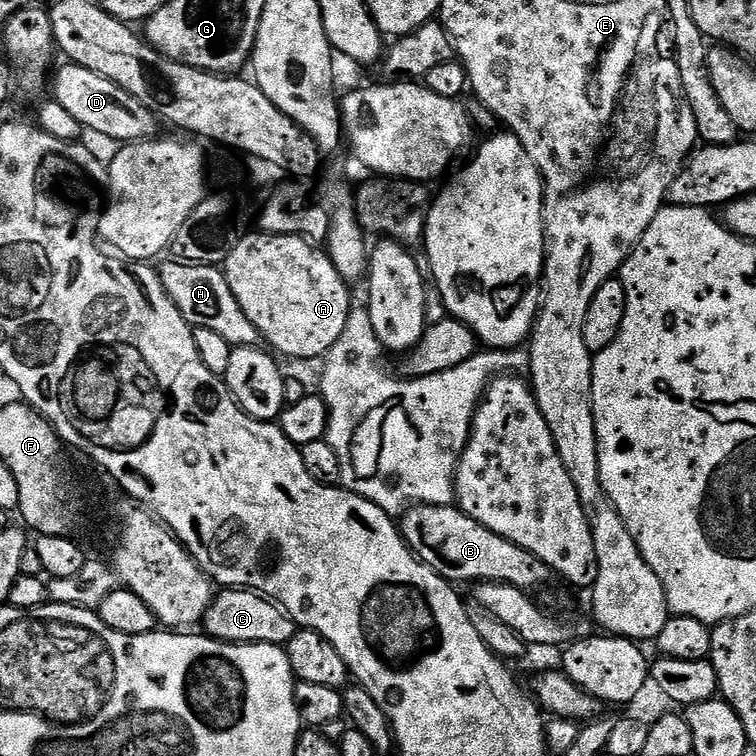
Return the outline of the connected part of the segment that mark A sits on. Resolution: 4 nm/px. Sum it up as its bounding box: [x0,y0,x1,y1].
[222,234,354,360]

